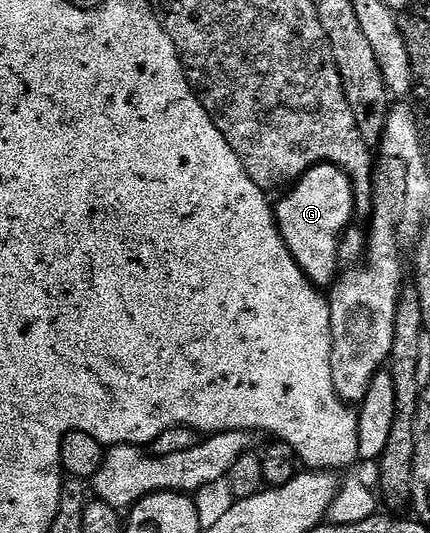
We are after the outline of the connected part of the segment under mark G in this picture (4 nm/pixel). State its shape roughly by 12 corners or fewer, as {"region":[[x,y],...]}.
{"region":[[313,166],[275,206],[310,282],[339,274],[355,218],[351,180]]}

